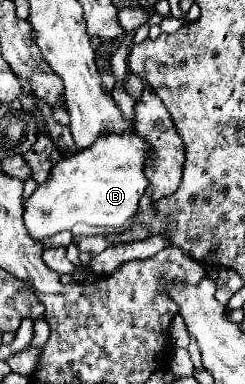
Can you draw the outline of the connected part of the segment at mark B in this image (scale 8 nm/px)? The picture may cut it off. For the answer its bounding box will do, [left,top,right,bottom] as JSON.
[24,131,152,241]

